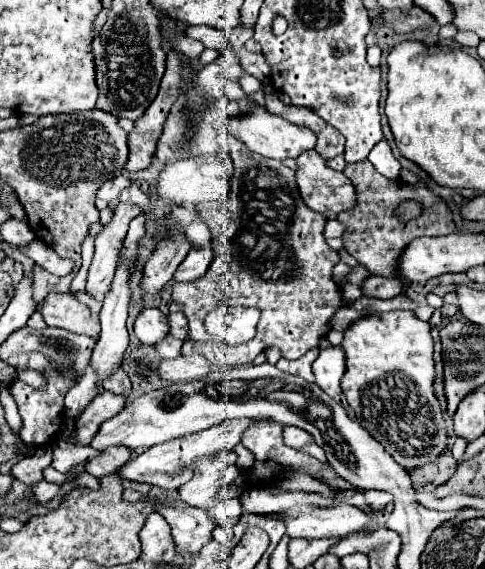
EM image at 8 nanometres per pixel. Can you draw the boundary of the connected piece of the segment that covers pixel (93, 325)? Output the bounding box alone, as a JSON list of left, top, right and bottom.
[36,292,100,338]

